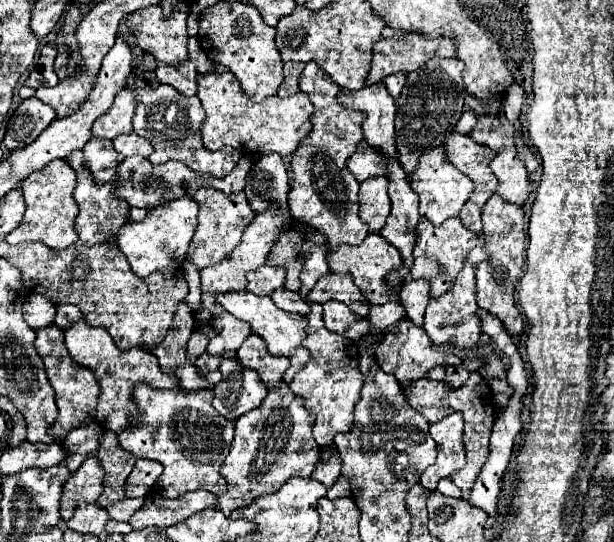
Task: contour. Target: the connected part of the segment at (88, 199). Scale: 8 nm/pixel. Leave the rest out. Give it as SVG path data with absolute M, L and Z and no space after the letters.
M81 150L71 152L65 162L69 162L69 166L75 170L77 174L77 186L73 190L73 198L79 206L79 214L75 218L75 230L79 240L85 246L95 246L95 244L103 244L105 238L111 238L117 234L117 230L121 226L125 226L129 222L129 204L123 202L123 198L117 198L113 194L115 186L97 186L93 182L93 176L89 176L89 168L85 166L85 160L81 158Z

